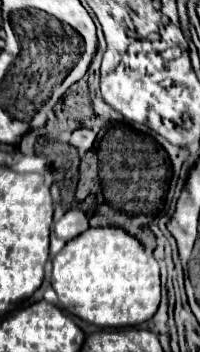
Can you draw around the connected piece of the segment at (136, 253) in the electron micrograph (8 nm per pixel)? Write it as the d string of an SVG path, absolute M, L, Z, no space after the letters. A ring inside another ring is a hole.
M90 228L70 240L52 260L52 288L70 314L106 328L150 320L160 304L160 264L122 228Z

